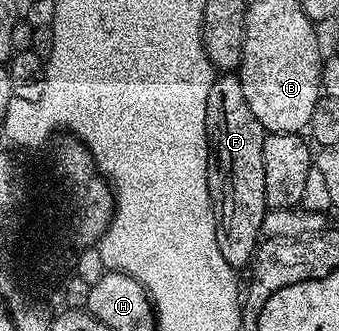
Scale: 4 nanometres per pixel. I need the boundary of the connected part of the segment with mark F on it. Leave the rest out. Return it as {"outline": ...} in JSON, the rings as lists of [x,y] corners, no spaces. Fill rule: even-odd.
{"outline":[[[219,74],[212,89],[208,89],[206,106],[206,141],[210,148],[208,189],[214,208],[218,248],[224,261],[235,269],[251,266],[268,210],[264,197],[264,141],[267,134],[244,98],[244,85],[237,74]]]}

